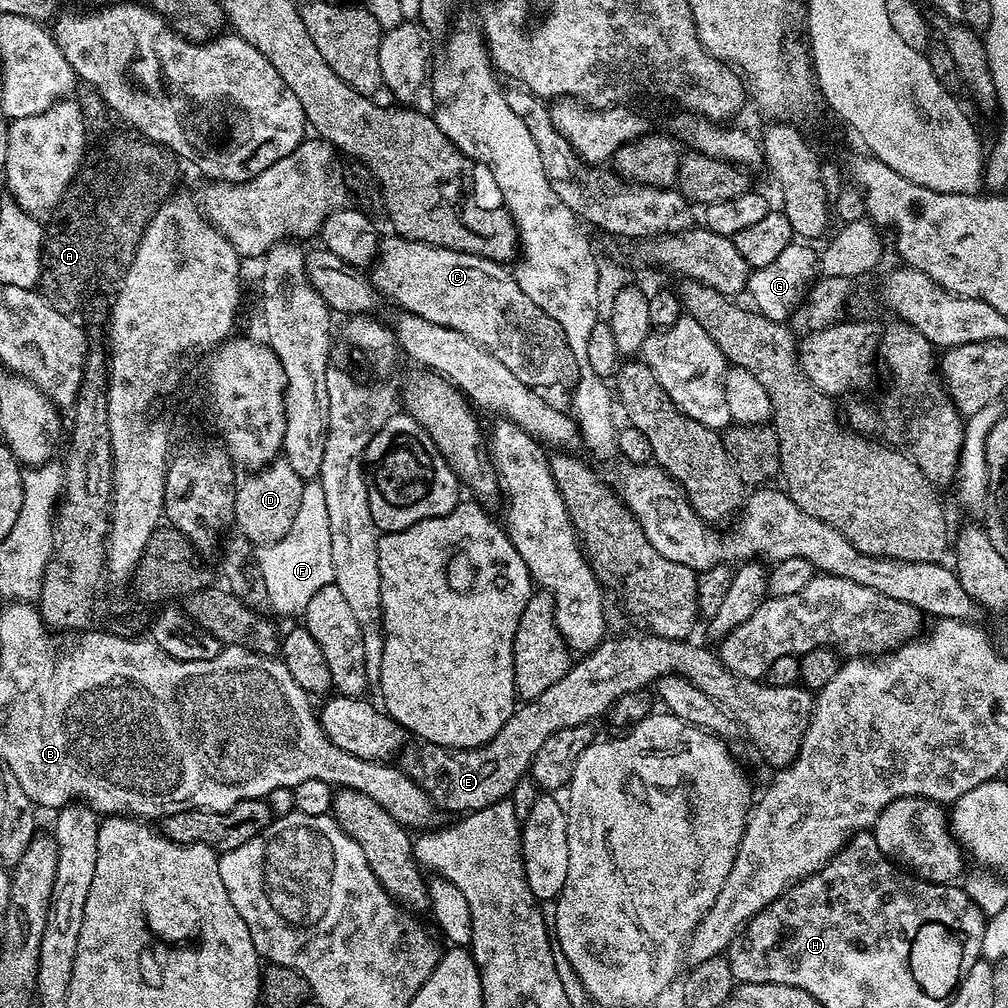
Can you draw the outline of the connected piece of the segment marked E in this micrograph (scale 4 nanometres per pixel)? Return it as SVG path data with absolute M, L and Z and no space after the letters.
M655 634L647 635L616 636L613 640L612 637L605 638L592 652L581 655L565 676L554 682L554 686L542 690L538 698L523 701L504 723L502 730L498 730L498 734L494 734L494 738L490 738L490 742L486 742L481 748L449 750L437 744L421 743L421 748L412 760L412 768L410 767L412 779L432 799L432 803L441 813L467 814L489 808L492 804L511 797L515 784L529 773L534 754L542 746L542 742L546 742L546 738L550 738L558 730L593 722L592 720L598 719L607 708L611 709L617 698L631 697L631 692L636 692L647 684L648 687L655 685L663 676L675 675L686 678L695 688L702 690L706 698L710 698L718 707L724 709L743 732L745 730L752 739L753 746L760 751L761 758L772 767L772 770L786 768L796 759L802 746L802 738L806 734L806 726L812 717L814 696L809 689L803 686L774 686L758 680L747 680L720 663L715 651L707 652L688 640L667 640Z

